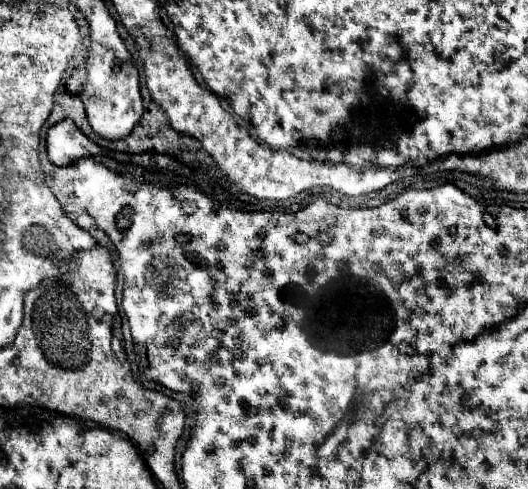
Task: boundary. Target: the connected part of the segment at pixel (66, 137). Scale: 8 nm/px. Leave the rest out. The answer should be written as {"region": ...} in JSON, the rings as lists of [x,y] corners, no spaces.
{"region":[[[61,120],[47,132],[47,152],[49,160],[57,166],[69,166],[73,160],[101,154],[103,148],[99,148],[91,138],[87,138],[73,122]]]}

